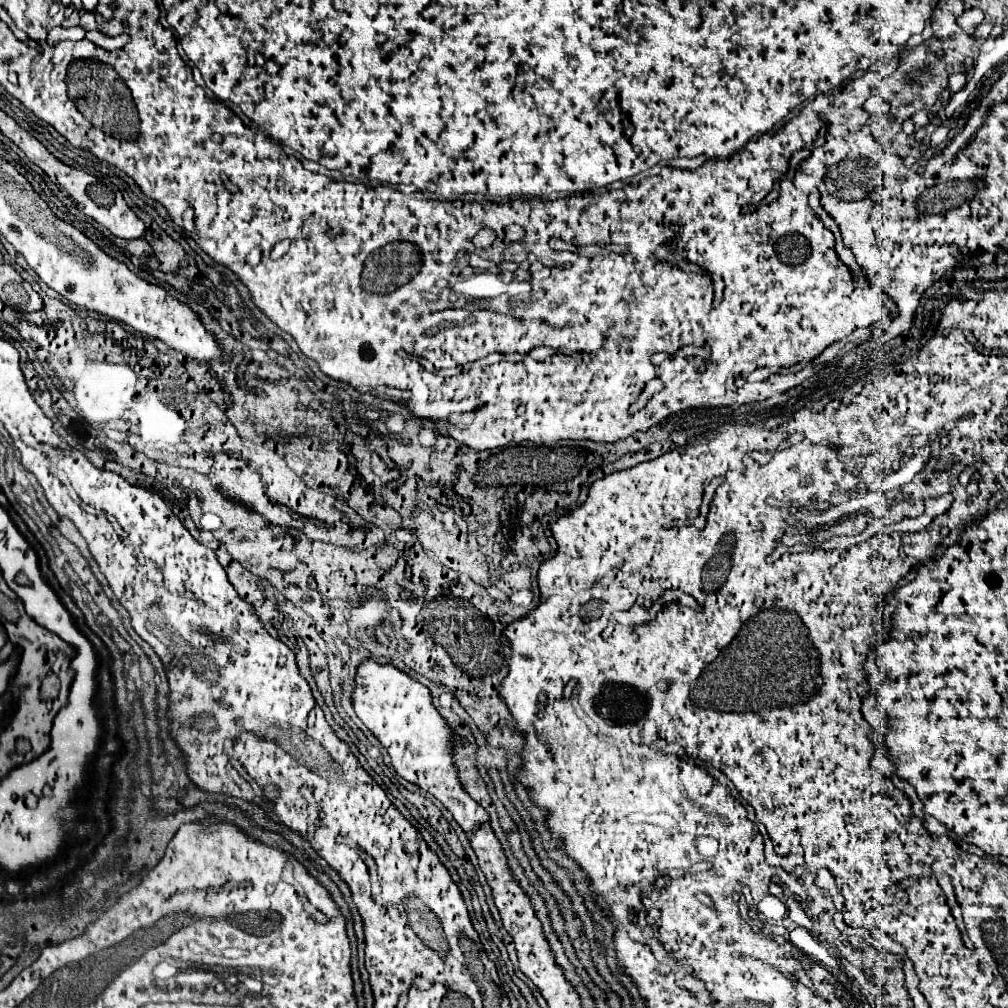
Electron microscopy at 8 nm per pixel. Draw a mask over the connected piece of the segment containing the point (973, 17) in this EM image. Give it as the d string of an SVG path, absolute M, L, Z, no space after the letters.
M970 9L964 11L964 13L958 18L958 24L962 29L968 29L968 33L973 33L974 28L984 20L985 15L982 10Z

